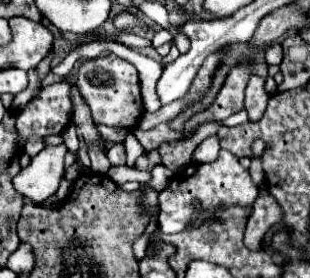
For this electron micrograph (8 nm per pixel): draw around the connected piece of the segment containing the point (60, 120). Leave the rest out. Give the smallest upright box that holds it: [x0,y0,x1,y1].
[16,81,72,141]

